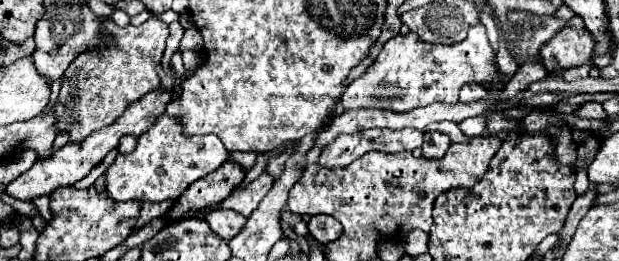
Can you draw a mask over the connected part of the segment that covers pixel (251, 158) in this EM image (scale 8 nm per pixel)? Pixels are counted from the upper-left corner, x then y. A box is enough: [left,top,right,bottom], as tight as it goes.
[227,151,261,171]

